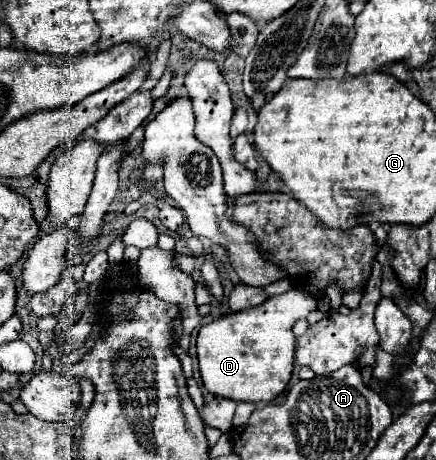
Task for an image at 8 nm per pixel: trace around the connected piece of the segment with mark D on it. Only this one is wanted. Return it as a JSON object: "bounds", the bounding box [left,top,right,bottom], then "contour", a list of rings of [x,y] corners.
{"bounds":[197,289,317,401],"contour":[[[291,289],[283,295],[269,297],[259,307],[251,307],[245,311],[229,313],[213,323],[207,323],[199,329],[197,335],[197,357],[199,357],[199,371],[203,385],[209,393],[215,393],[219,397],[227,397],[233,401],[271,401],[275,399],[289,383],[291,371],[293,371],[293,353],[295,353],[295,335],[293,325],[299,319],[305,319],[311,311],[317,309],[317,301],[303,291]]]}

